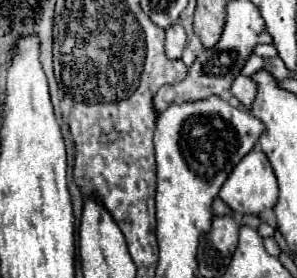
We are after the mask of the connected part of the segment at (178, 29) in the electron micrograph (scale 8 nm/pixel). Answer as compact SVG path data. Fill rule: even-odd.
M173 24L165 32L167 32L167 38L165 38L165 54L167 54L169 60L179 60L181 54L183 54L183 48L187 44L185 30L183 30L181 24Z

